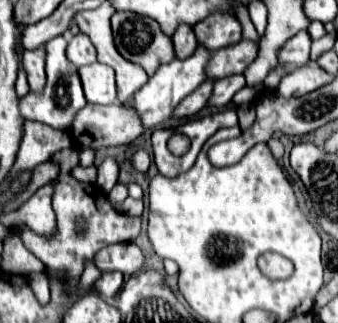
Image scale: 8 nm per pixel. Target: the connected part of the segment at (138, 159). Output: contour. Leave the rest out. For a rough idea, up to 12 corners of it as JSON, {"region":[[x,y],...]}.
{"region":[[145,149],[133,153],[131,167],[145,173],[151,157]]}

